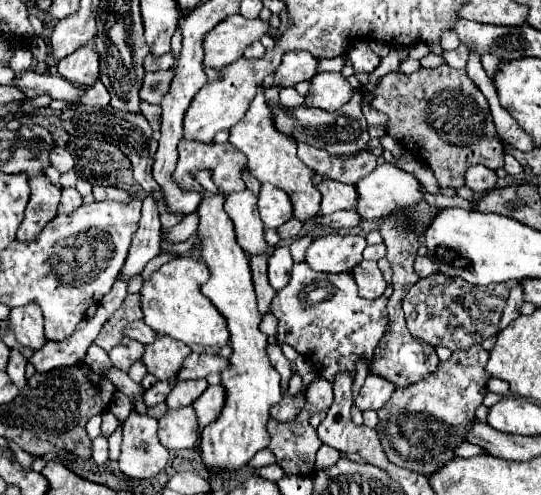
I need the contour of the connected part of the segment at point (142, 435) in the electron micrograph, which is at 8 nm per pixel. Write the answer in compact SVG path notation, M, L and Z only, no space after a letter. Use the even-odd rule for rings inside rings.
M131 412L123 422L123 442L119 468L129 478L157 476L169 460L169 452L157 438L157 420Z

